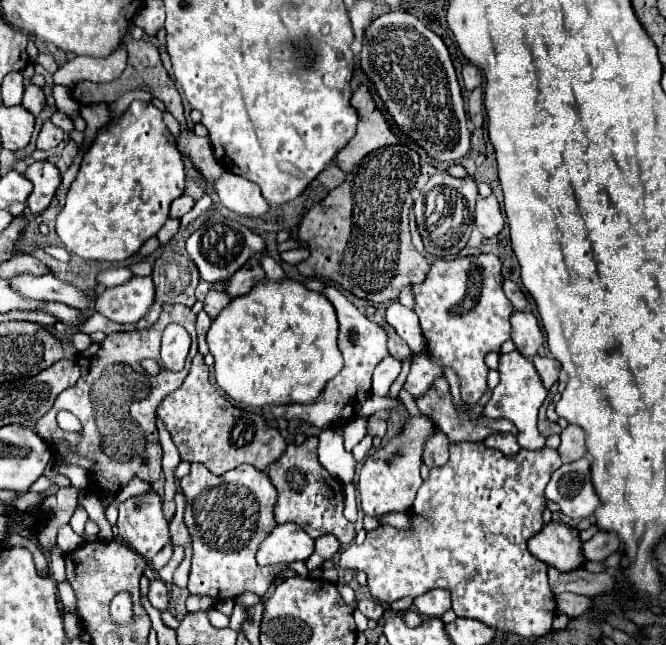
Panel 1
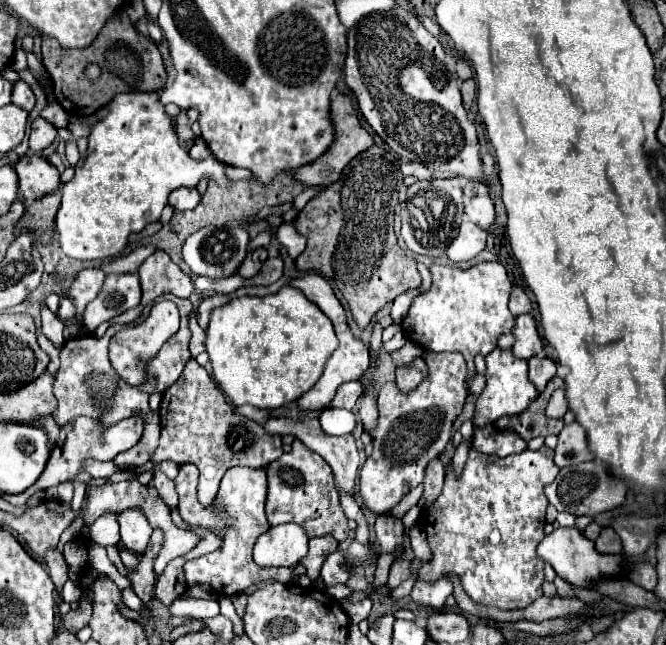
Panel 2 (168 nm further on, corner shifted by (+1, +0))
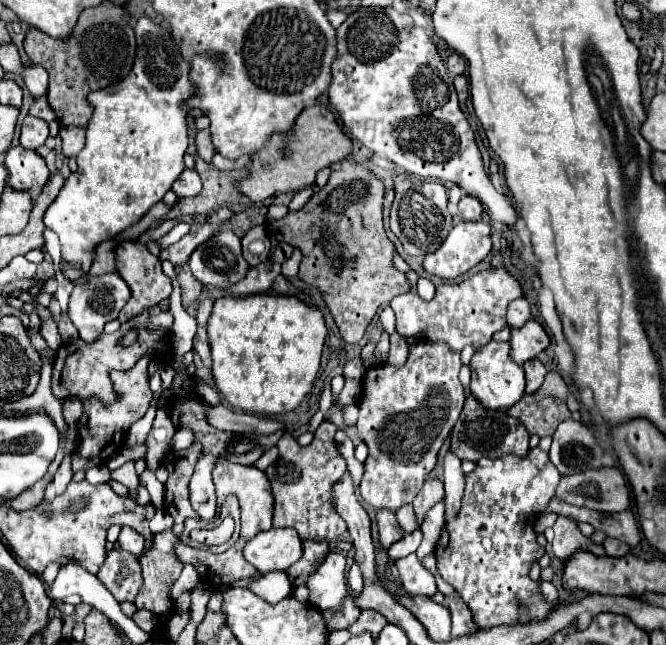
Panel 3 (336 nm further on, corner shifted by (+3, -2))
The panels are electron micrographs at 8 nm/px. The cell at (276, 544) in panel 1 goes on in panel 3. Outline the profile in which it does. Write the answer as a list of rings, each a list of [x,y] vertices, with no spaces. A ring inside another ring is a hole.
[[[270,528],[258,532],[244,548],[244,558],[260,572],[286,570],[302,556],[302,540],[292,528]]]

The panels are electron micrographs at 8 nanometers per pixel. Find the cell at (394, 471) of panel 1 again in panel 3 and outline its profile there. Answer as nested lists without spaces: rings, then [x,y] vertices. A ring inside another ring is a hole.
[[[418,340],[408,346],[408,360],[404,366],[386,362],[366,370],[356,424],[368,446],[360,496],[376,510],[388,508],[396,512],[404,504],[412,504],[420,492],[426,474],[436,464],[438,450],[456,424],[466,400],[458,380],[460,366],[460,354],[450,350],[448,344]]]

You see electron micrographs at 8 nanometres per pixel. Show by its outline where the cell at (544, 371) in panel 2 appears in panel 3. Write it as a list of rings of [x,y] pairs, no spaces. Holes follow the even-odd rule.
[[[528,360],[524,364],[524,372],[526,372],[526,394],[536,392],[536,388],[540,388],[544,376],[546,376],[546,368],[540,360]]]

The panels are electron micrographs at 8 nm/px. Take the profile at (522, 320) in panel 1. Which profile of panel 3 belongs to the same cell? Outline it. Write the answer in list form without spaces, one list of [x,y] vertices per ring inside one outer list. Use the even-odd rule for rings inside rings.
[[[528,320],[522,328],[512,330],[510,356],[516,364],[524,364],[536,358],[548,344],[550,344],[550,338],[544,332],[542,324],[538,324],[536,320]]]

